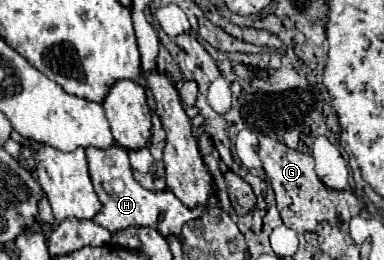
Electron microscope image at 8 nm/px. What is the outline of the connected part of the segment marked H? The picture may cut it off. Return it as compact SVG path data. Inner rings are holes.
M113 144L111 148L87 148L87 162L89 162L89 174L91 174L95 194L103 204L99 216L93 216L93 222L107 228L109 232L117 232L127 226L151 226L163 236L175 234L181 238L179 232L183 224L191 218L199 218L205 212L205 208L187 208L171 190L165 192L145 190L139 182L135 182L129 166L127 150L119 148L119 144ZM159 212L165 212L161 224L157 220Z

